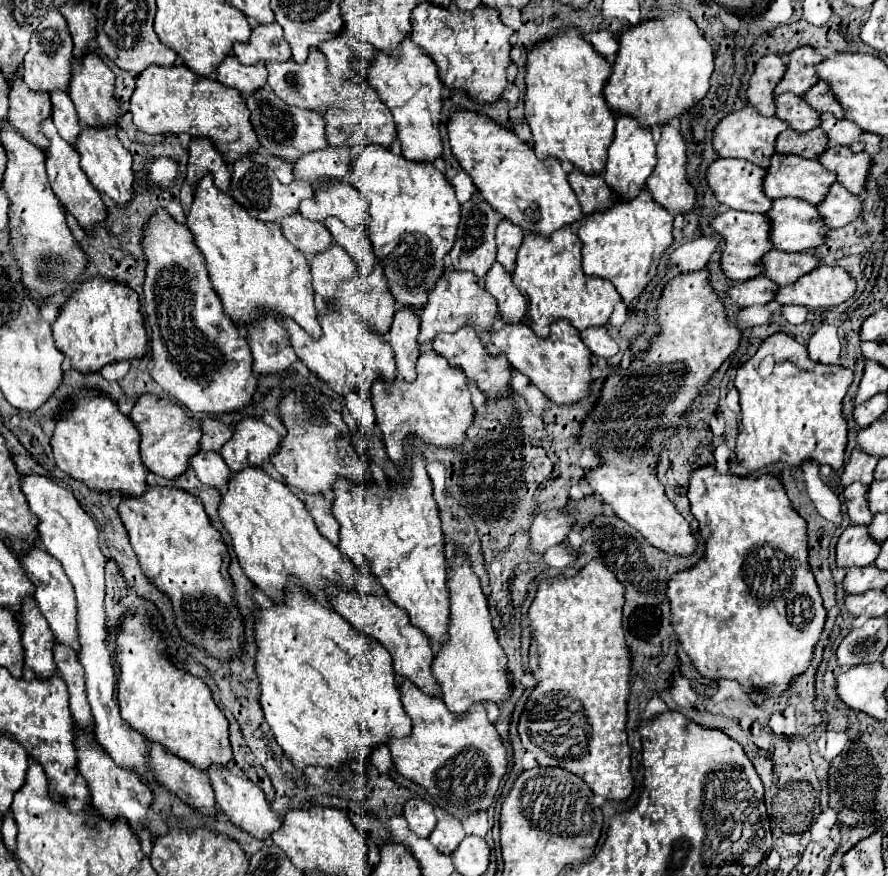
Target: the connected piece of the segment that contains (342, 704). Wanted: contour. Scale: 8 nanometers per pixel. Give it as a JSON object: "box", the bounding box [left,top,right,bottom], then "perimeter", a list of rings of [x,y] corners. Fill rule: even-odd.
{"box":[254,576,412,768],"perimeter":[[[296,576],[290,578],[282,602],[270,602],[270,608],[254,610],[254,630],[258,646],[256,674],[260,680],[260,706],[276,742],[294,766],[304,768],[314,764],[342,768],[350,758],[366,764],[374,746],[386,744],[390,736],[402,738],[410,734],[412,722],[402,710],[390,654],[382,650],[378,642],[372,642],[372,656],[366,656],[370,648],[366,638],[348,620],[342,620],[342,616],[326,608],[320,598],[302,588]]]}

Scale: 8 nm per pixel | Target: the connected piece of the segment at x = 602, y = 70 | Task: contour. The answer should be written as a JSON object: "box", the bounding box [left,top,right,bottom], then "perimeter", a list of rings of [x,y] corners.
{"box":[526,26,614,174],"perimeter":[[[564,26],[560,34],[532,46],[526,58],[526,122],[532,130],[538,158],[556,156],[572,162],[584,174],[602,172],[606,150],[614,136],[614,114],[602,94],[610,70],[612,64],[596,54],[574,26]]]}

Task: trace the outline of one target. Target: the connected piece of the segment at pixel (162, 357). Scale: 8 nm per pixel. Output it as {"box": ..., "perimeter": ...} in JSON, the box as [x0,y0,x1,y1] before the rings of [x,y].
{"box":[142,208,256,414],"perimeter":[[[158,208],[150,220],[144,224],[142,250],[148,258],[146,280],[144,280],[144,308],[148,314],[148,324],[152,330],[152,378],[162,386],[170,396],[174,396],[180,404],[184,404],[194,414],[198,412],[234,412],[242,410],[254,396],[256,378],[252,374],[252,354],[248,348],[246,336],[242,336],[238,326],[232,326],[228,318],[224,318],[224,308],[220,306],[220,298],[212,290],[208,282],[204,258],[200,250],[196,250],[192,242],[192,234],[186,226],[176,222],[168,210]]]}

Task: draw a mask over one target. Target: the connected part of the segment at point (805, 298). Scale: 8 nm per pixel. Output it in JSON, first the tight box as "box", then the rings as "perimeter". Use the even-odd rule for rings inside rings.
{"box":[776,264,856,308],"perimeter":[[[820,264],[816,270],[798,278],[792,286],[780,286],[776,302],[798,304],[806,308],[830,308],[848,300],[856,290],[854,280],[838,266]]]}

